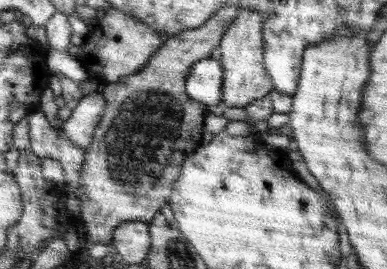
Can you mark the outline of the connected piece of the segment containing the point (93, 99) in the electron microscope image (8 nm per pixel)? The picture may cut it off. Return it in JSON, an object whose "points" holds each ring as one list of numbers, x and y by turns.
{"points":[[93,91,91,95,84,96,61,127,70,142,83,151,90,146,93,130,101,121,105,110,105,99,101,94,102,92]]}

